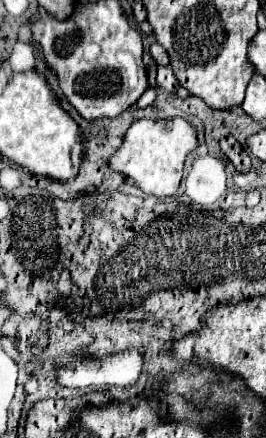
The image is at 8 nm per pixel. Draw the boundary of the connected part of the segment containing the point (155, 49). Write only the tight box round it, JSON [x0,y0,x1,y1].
[150,44,170,66]

